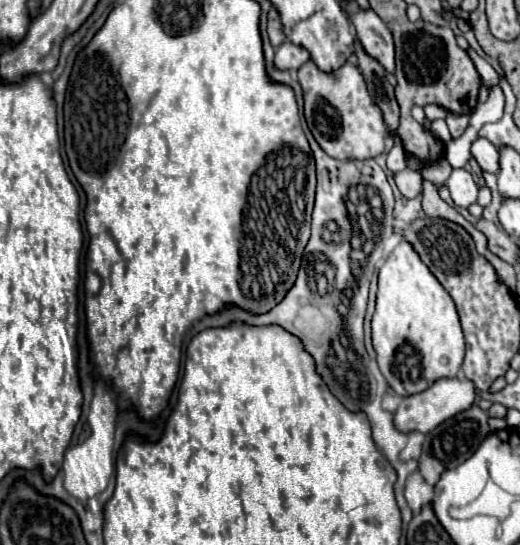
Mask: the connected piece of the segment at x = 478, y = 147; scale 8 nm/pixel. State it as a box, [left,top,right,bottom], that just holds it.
[471,139,499,173]

